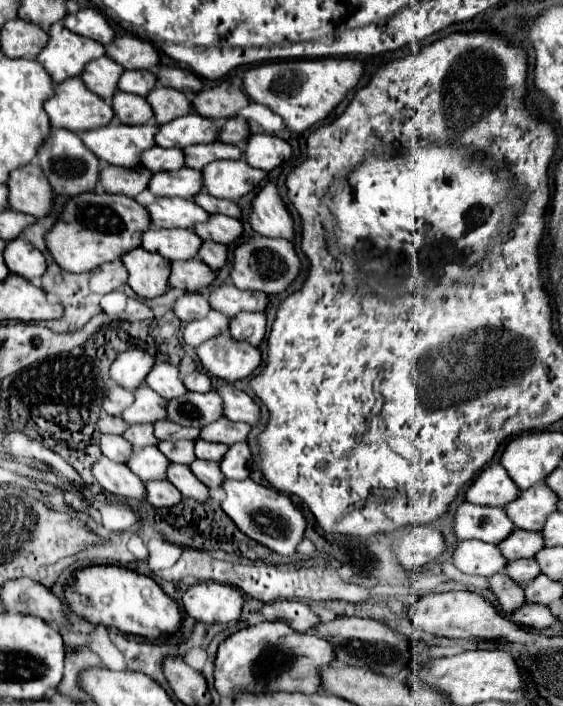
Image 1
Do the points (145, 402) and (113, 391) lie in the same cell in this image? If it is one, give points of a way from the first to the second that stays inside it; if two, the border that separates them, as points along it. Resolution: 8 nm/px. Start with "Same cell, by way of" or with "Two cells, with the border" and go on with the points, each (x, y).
Two cells, with the border (121, 417), (121, 415), (124, 413), (124, 410), (127, 410), (135, 402), (135, 396), (133, 391)

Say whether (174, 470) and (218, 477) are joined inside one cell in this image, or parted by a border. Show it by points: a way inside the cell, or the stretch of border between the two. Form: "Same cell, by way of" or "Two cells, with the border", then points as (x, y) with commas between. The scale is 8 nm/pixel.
Two cells, with the border (190, 465), (190, 468), (192, 469), (192, 472), (196, 475), (196, 478), (199, 478), (200, 482), (203, 482), (208, 488)

